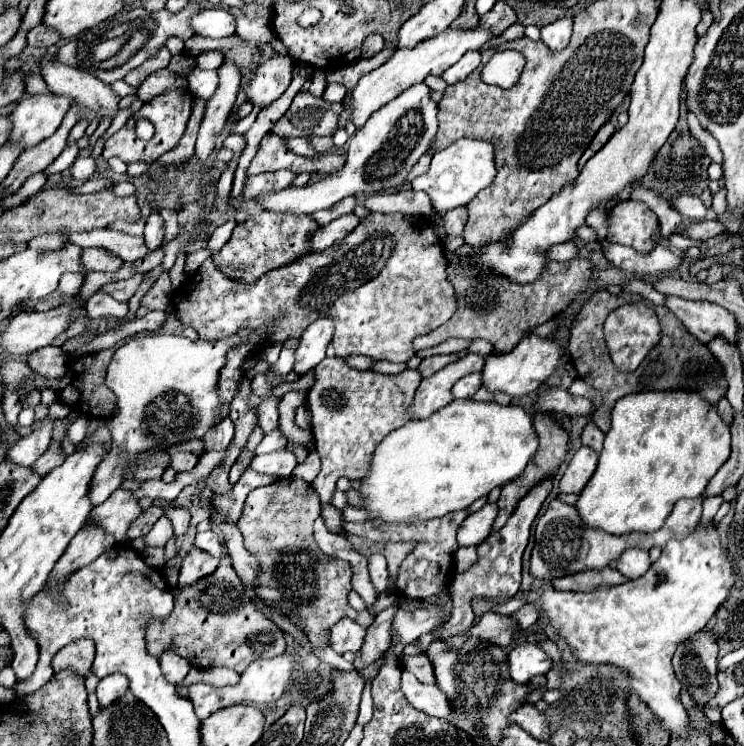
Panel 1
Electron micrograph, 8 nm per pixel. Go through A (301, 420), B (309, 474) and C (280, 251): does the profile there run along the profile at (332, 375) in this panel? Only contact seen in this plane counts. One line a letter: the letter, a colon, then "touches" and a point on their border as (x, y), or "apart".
A: touches (310, 415)
B: touches (320, 464)
C: apart

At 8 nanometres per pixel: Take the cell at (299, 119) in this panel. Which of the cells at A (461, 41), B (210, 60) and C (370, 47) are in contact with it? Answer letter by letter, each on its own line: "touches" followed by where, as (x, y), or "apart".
A: touches (340, 114)
B: apart
C: apart

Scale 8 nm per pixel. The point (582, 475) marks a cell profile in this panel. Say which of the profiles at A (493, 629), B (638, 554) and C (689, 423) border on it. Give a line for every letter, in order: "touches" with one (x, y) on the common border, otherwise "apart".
A: apart
B: apart
C: touches (591, 475)

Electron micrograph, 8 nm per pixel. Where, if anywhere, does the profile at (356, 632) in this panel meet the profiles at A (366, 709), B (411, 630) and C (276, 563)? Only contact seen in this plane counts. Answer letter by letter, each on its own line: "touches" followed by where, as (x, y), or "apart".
A: apart
B: apart
C: touches (339, 620)

